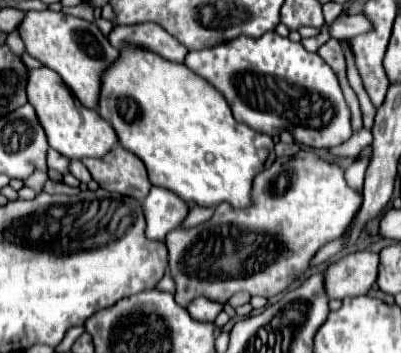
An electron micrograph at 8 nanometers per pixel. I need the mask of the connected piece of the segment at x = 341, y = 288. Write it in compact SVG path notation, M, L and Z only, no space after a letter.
M357 251L331 263L327 269L329 299L345 299L367 295L377 283L379 255L371 251Z

